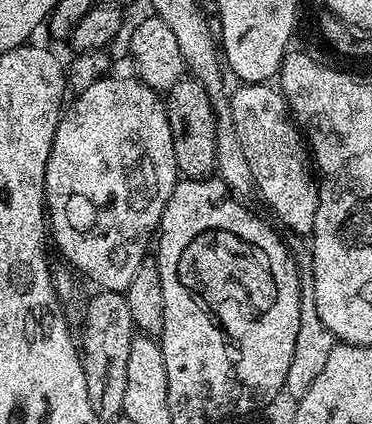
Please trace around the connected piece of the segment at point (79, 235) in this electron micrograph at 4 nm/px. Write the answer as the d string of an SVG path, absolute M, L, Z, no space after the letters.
M111 74L102 82L96 82L93 86L88 86L86 92L77 93L76 98L69 101L68 107L63 111L62 122L59 124L54 135L54 151L48 158L46 167L46 214L48 217L48 232L52 237L52 244L58 247L58 252L71 264L69 267L75 273L83 272L92 283L98 284L99 289L108 292L125 293L132 278L136 275L136 270L148 256L146 247L151 247L152 234L157 233L164 214L164 206L172 194L172 190L177 186L180 173L176 162L176 150L172 142L172 126L170 116L166 113L166 101L160 98L160 92L152 89L144 81L135 79L134 84L125 84L122 80L117 80L117 75Z

